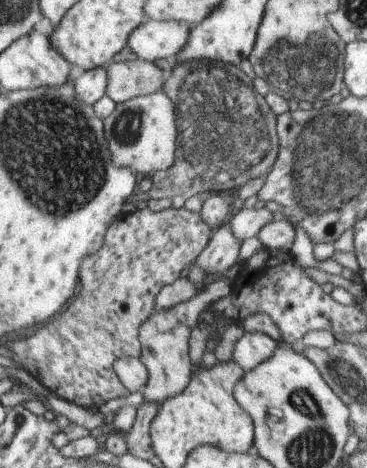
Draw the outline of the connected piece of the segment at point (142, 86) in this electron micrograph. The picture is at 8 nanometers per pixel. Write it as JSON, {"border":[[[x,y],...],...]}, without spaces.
{"border":[[[152,61],[116,62],[107,66],[110,96],[117,104],[156,93],[164,83],[164,74]]]}

